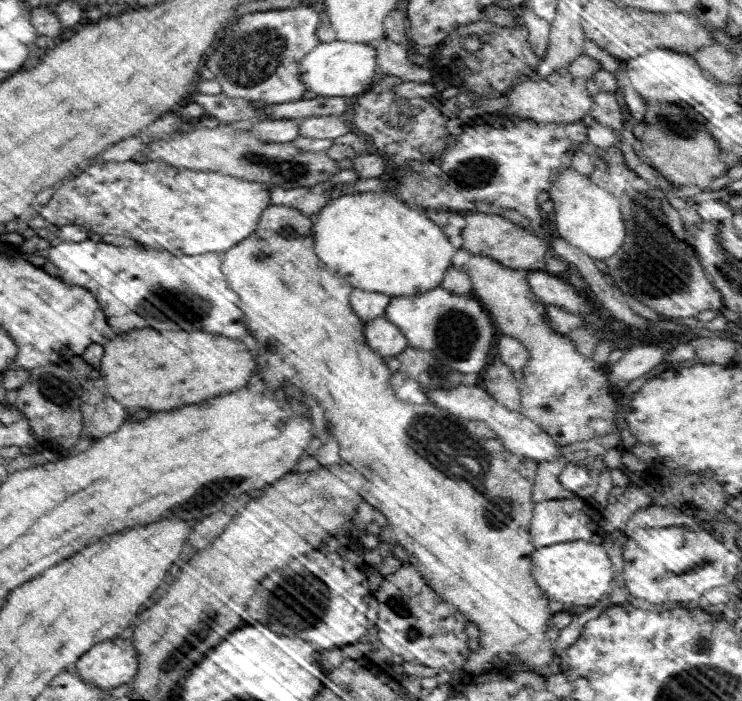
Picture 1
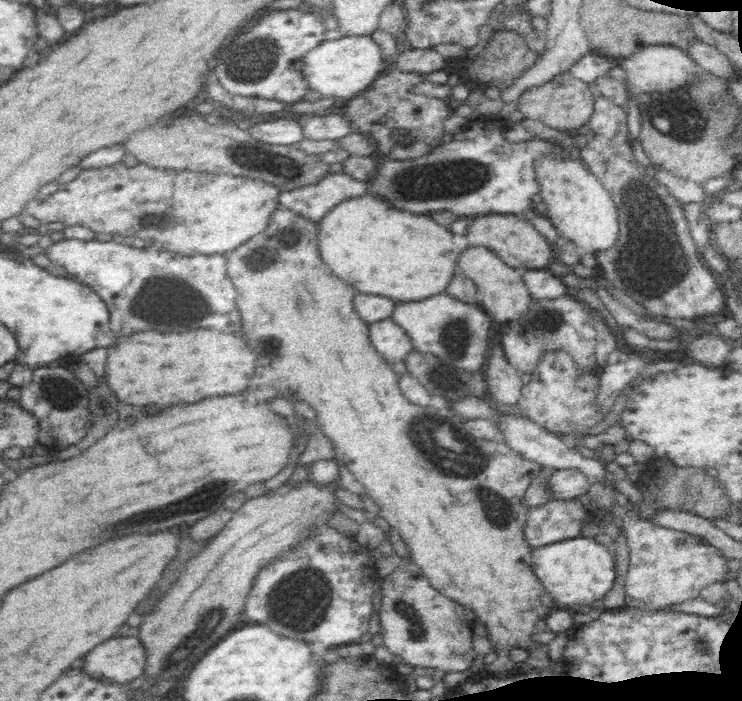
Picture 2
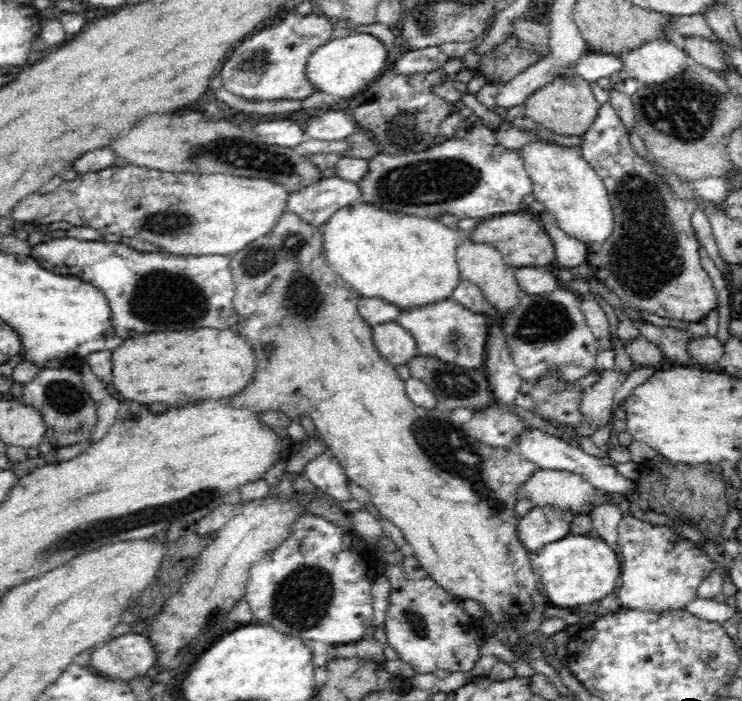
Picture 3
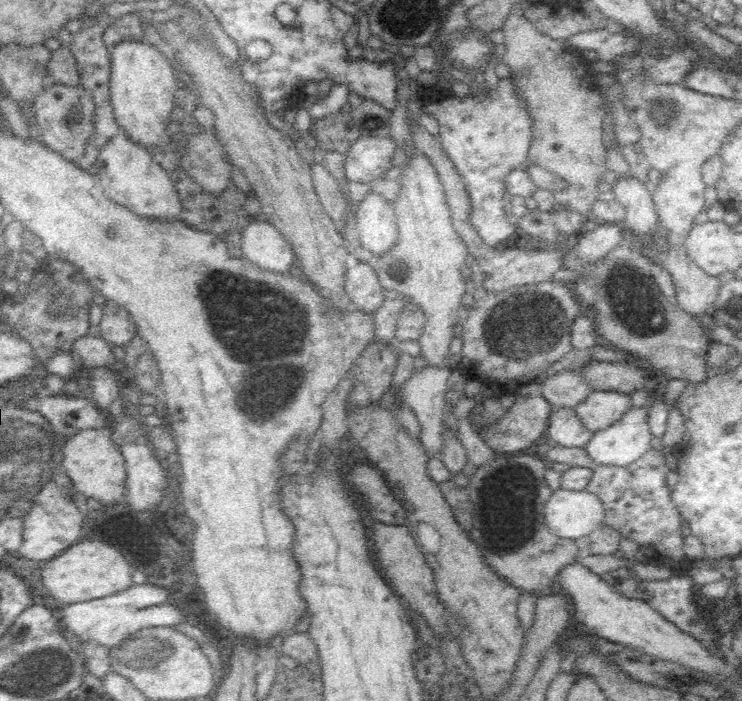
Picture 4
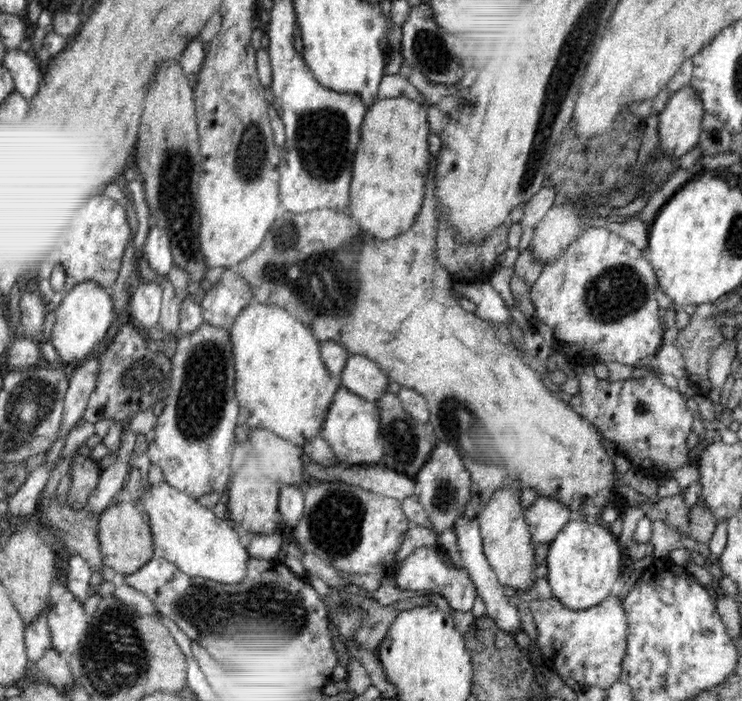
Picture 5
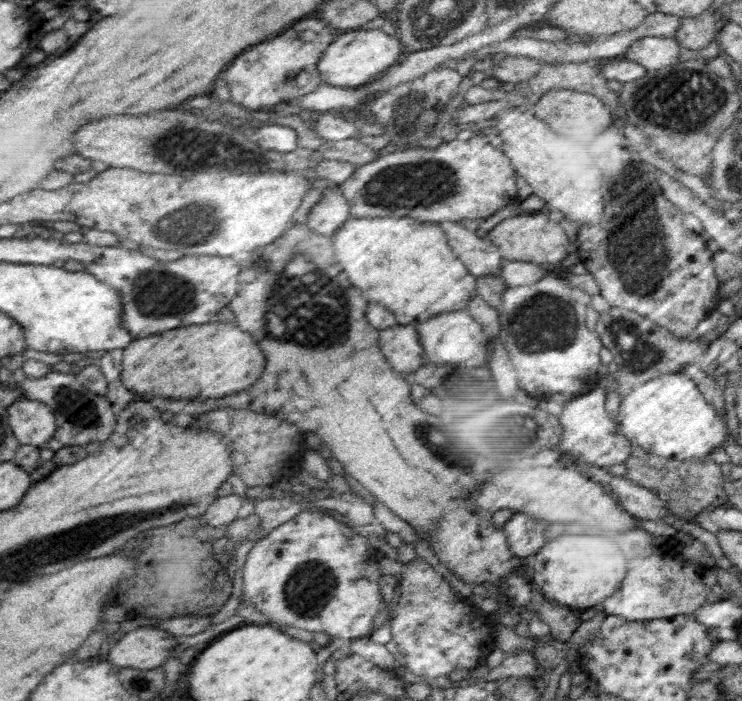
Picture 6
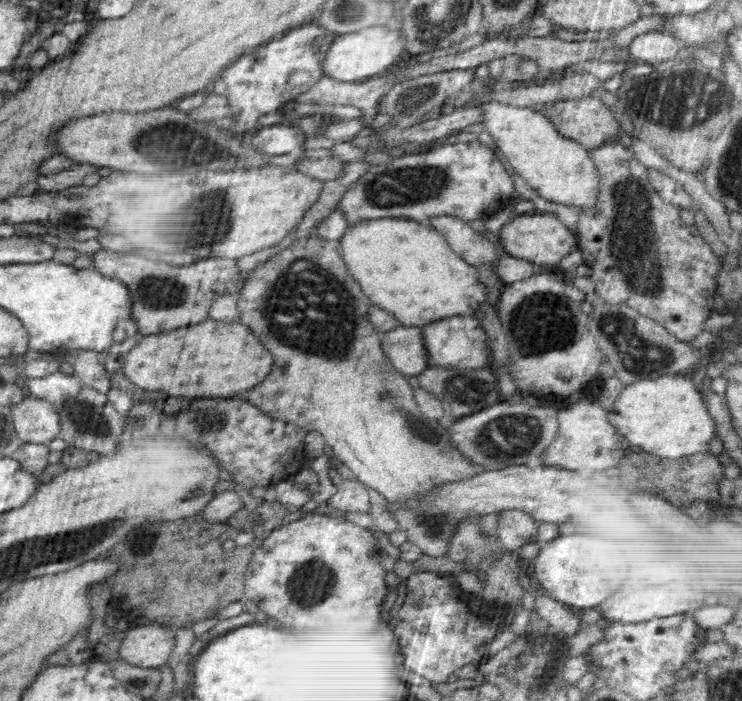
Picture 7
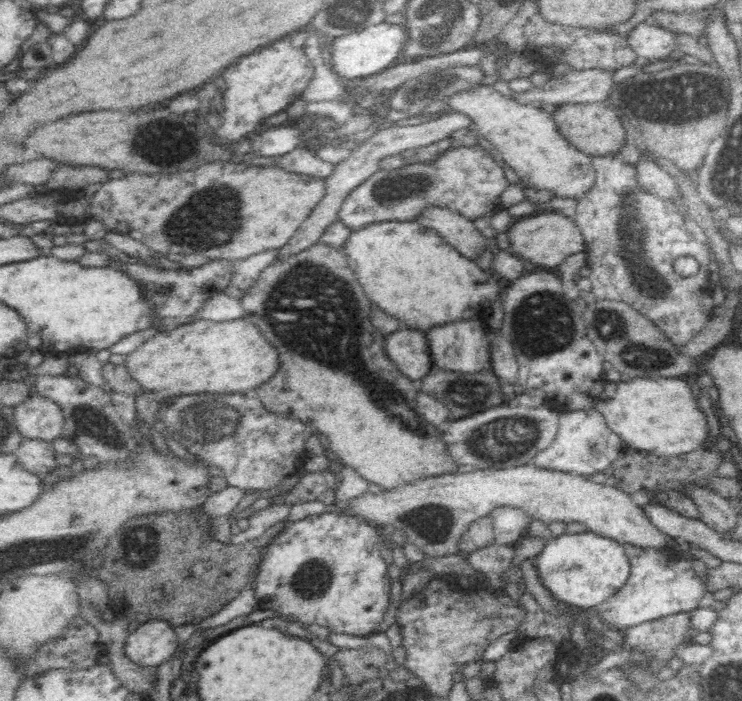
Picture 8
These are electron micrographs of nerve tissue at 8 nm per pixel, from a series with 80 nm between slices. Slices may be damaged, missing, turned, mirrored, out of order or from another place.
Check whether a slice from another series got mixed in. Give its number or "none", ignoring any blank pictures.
4

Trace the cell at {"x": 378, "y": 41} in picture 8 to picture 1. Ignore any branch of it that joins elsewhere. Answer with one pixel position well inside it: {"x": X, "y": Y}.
{"x": 334, "y": 69}

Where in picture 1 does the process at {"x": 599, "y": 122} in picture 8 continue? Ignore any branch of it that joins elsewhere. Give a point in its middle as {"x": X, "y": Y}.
{"x": 559, "y": 98}

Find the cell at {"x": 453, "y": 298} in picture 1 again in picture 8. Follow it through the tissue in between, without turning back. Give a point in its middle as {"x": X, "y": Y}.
{"x": 460, "y": 347}

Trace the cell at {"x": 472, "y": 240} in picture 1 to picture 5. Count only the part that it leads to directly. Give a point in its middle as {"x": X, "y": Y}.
{"x": 253, "y": 500}

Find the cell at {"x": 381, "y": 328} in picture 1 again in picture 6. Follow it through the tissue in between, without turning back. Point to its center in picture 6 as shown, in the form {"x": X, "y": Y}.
{"x": 400, "y": 344}

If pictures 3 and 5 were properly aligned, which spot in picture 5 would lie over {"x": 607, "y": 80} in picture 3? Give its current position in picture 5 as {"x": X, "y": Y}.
{"x": 92, "y": 577}

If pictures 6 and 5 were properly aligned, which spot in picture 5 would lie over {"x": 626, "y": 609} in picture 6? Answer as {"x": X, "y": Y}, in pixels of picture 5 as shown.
{"x": 620, "y": 614}

